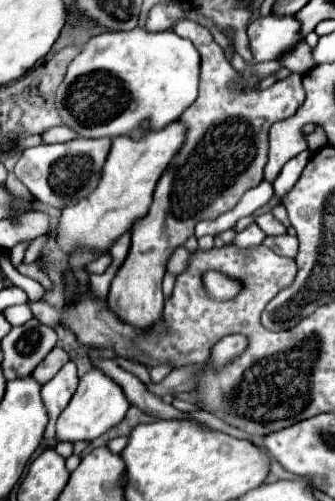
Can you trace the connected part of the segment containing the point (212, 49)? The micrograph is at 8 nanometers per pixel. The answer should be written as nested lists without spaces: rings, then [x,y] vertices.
[[[185,19],[177,23],[175,33],[179,37],[187,37],[201,55],[199,97],[181,115],[181,123],[187,129],[187,139],[169,163],[169,169],[165,169],[157,181],[149,213],[133,225],[129,255],[113,279],[107,299],[119,321],[137,329],[149,329],[163,319],[165,297],[161,293],[161,281],[165,275],[165,263],[173,249],[183,245],[187,237],[193,235],[197,221],[217,219],[219,215],[231,211],[245,191],[263,181],[263,167],[267,163],[269,149],[269,127],[275,121],[295,115],[305,101],[299,73],[291,73],[267,89],[233,87],[233,81],[237,81],[237,71],[227,63],[223,49],[213,41],[205,27]]]

